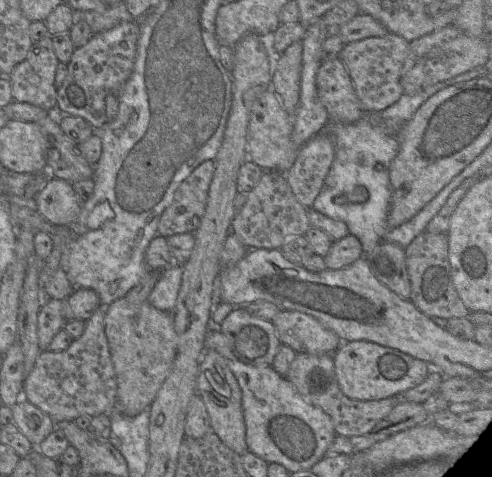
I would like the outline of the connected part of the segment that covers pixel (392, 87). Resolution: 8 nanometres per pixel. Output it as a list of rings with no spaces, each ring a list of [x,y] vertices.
[[[392,33],[345,44],[339,59],[347,69],[365,115],[384,111],[403,95],[401,72],[409,44],[402,37]]]

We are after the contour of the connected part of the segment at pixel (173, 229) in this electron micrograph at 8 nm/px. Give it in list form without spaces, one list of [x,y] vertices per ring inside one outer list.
[[[215,161],[199,165],[178,187],[172,203],[164,210],[157,233],[166,239],[183,233],[195,233],[205,213]]]

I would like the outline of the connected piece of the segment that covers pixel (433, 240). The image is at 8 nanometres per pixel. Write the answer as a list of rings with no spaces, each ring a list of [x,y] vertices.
[[[422,232],[405,248],[405,257],[411,285],[409,300],[420,311],[430,318],[470,319],[471,311],[463,303],[453,283],[447,234]]]

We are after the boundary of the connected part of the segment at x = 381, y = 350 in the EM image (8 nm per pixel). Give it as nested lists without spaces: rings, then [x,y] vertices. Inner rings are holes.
[[[369,341],[342,342],[333,352],[336,378],[341,391],[349,398],[362,401],[401,396],[422,383],[433,370],[428,363],[393,348]]]

